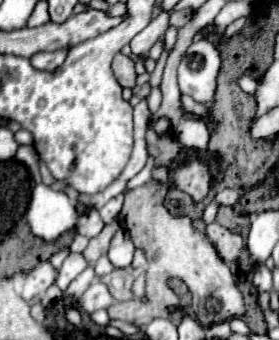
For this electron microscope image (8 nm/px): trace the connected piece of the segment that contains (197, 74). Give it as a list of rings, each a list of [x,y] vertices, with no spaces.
[[[200,40],[194,42],[180,66],[178,66],[178,86],[182,94],[192,96],[196,102],[212,102],[218,86],[220,74],[220,52],[214,42]]]

